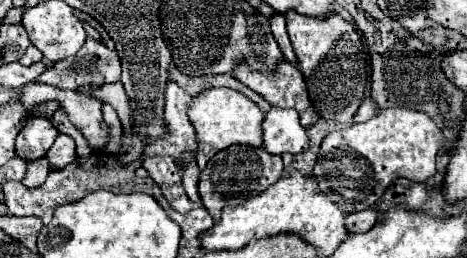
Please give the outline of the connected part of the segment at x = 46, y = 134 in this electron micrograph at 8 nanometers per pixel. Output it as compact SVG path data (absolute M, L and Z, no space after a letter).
M32 116L16 136L16 154L26 162L44 158L56 136L58 130L54 128L52 120L42 116Z

